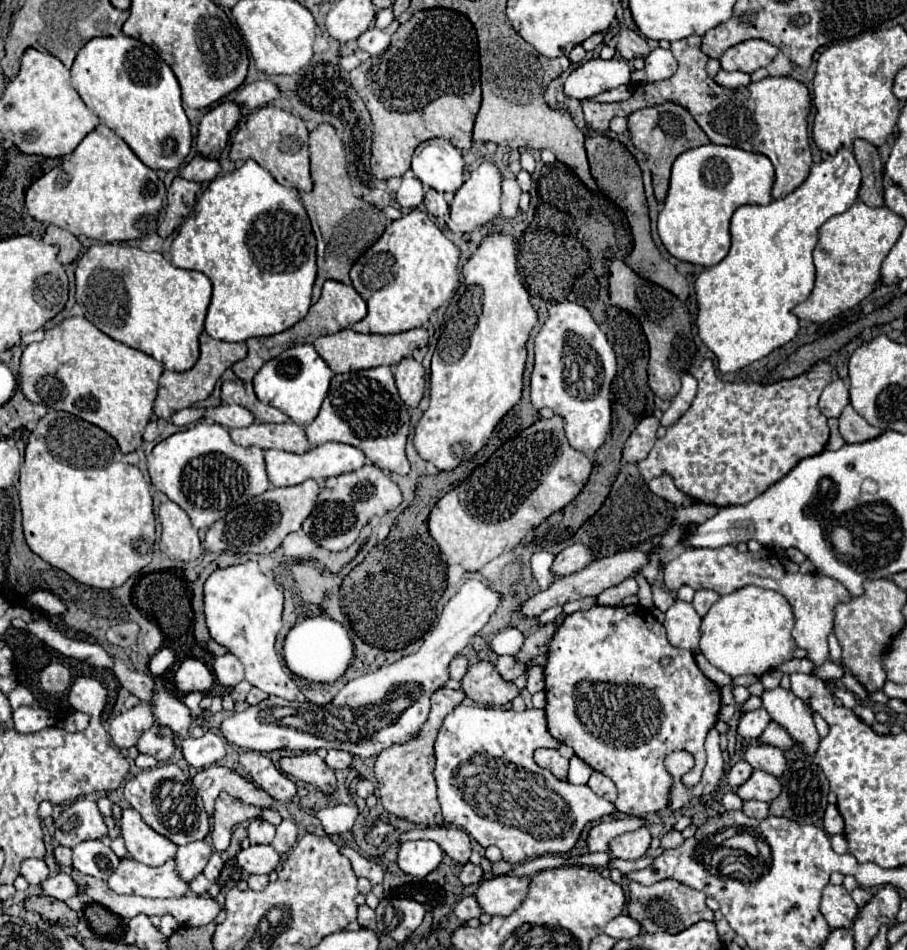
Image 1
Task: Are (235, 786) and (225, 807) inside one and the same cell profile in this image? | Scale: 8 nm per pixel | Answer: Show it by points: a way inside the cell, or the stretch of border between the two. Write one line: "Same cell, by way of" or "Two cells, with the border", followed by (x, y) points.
Two cells, with the border (211, 818), (215, 810), (215, 803), (223, 793), (229, 794), (232, 798), (237, 798), (239, 801), (244, 802), (244, 804), (255, 806), (261, 809)

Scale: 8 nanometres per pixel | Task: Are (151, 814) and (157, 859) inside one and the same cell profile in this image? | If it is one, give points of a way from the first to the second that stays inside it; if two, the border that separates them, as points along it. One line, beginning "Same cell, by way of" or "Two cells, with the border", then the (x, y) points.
Two cells, with the border (129, 807), (137, 810), (140, 816), (142, 816), (142, 820), (152, 830), (162, 834), (162, 836), (166, 836), (166, 838), (172, 840), (179, 847)

